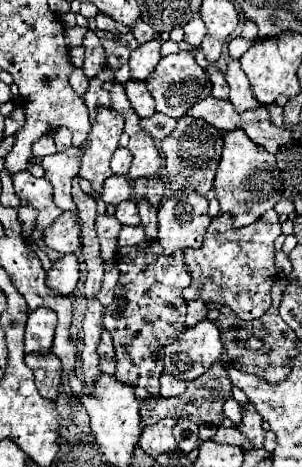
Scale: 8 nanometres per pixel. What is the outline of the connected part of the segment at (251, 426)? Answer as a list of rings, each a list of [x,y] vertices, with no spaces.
[[[246,404],[242,410],[242,422],[238,428],[246,438],[250,438],[254,442],[256,448],[262,448],[262,440],[264,440],[264,428],[262,428],[262,416],[254,410],[252,404]]]

